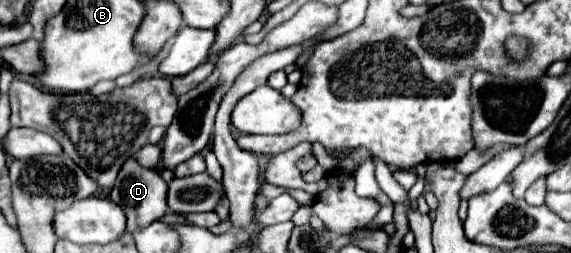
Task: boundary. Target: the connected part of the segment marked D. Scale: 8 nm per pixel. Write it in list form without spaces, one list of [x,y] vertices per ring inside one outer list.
[[[128,158],[122,166],[122,170],[118,172],[116,184],[110,192],[112,202],[116,202],[128,218],[128,232],[146,228],[148,224],[152,224],[154,220],[158,220],[160,216],[164,216],[164,212],[168,212],[166,206],[166,182],[160,178],[158,170],[152,168],[144,168],[142,164],[136,164],[136,158]]]

